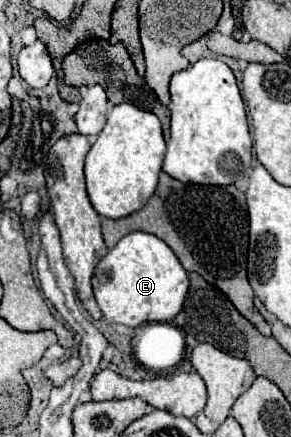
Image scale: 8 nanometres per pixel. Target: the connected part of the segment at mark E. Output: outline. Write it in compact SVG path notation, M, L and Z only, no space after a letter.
M134 231L122 237L98 263L92 288L106 321L138 327L146 321L170 321L180 313L188 293L188 275L162 239L144 231Z

